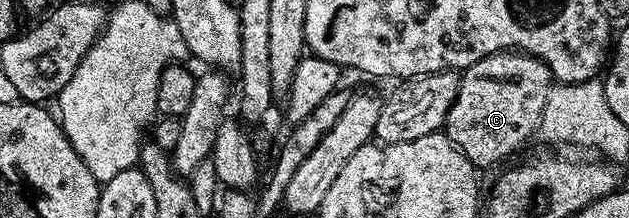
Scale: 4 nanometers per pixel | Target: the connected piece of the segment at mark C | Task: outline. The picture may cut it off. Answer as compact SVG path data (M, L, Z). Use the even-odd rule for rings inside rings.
M520 51L487 55L466 67L460 74L460 79L459 95L455 95L451 111L447 111L443 132L459 151L463 151L463 155L467 155L474 167L497 165L500 161L507 160L532 133L534 136L540 130L543 107L547 107L549 91L555 84L553 72L538 57Z

